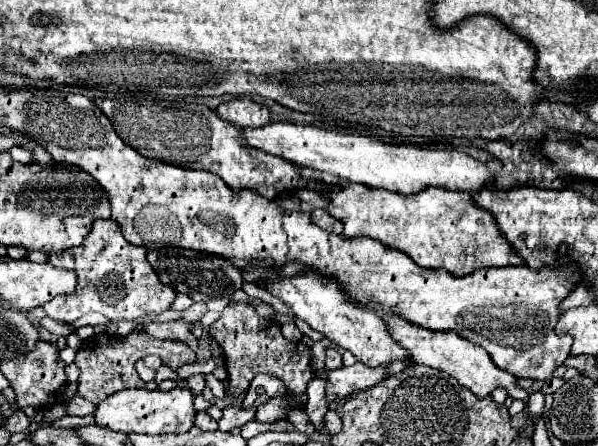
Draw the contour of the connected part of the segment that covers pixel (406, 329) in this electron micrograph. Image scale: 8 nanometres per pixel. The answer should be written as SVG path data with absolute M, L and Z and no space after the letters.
M381 314L381 316L383 316L383 320L387 320L389 332L393 332L391 336L411 354L411 358L413 358L415 364L433 366L433 368L437 368L437 370L447 372L449 376L457 378L461 386L473 390L475 396L487 398L487 396L491 396L491 392L497 390L497 388L503 388L503 390L507 390L507 394L509 394L509 390L517 386L517 376L513 376L513 374L509 374L509 372L497 368L497 366L493 364L493 360L489 358L489 354L487 354L481 346L477 346L477 344L473 344L473 342L457 336L455 332L431 332L431 330L427 330L427 328L409 324L409 322L401 320L401 318L395 316L395 314L391 314L391 316L389 316L389 314Z

